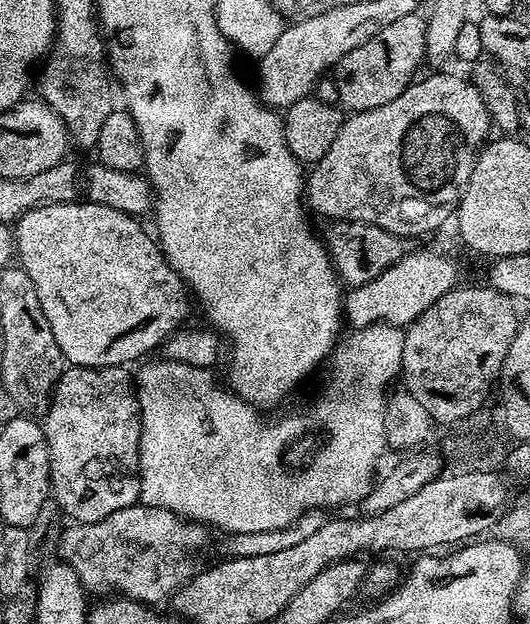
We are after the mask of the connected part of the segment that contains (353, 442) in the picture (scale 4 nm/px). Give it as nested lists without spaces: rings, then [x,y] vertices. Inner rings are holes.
[[[372,323],[370,327],[348,333],[350,335],[346,334],[334,347],[328,360],[329,376],[321,396],[306,411],[289,411],[277,420],[264,419],[261,416],[264,414],[253,404],[246,403],[232,390],[221,388],[208,367],[183,365],[164,357],[158,358],[158,363],[142,362],[135,371],[141,410],[137,470],[141,476],[140,502],[146,507],[167,509],[213,529],[222,527],[237,535],[261,535],[264,531],[281,531],[291,526],[301,511],[327,506],[340,491],[349,495],[354,487],[364,492],[365,478],[372,473],[373,462],[387,447],[385,401],[391,387],[389,382],[401,373],[405,332],[390,323]],[[296,463],[305,475],[293,475]]]

